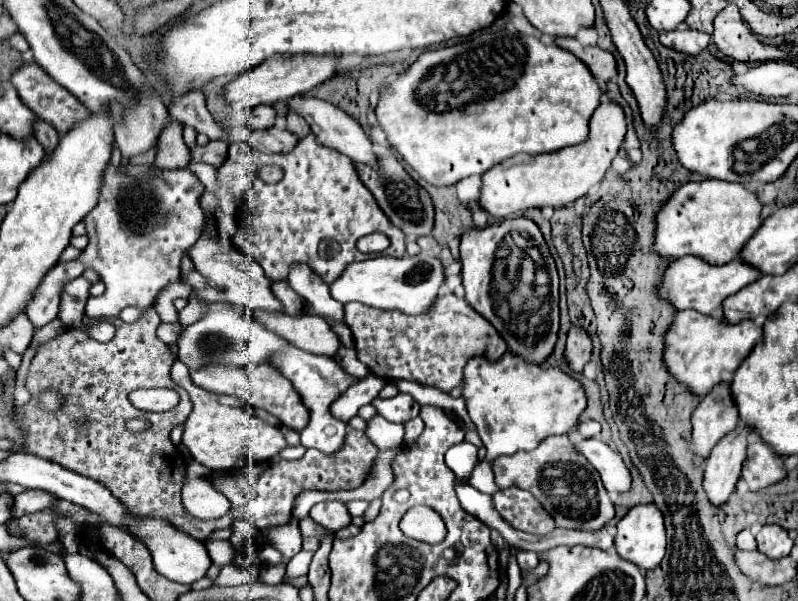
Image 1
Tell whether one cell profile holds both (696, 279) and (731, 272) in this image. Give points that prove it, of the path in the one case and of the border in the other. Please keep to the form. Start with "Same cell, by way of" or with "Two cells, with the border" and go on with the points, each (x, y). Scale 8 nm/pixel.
Same cell, by way of (713, 279)

